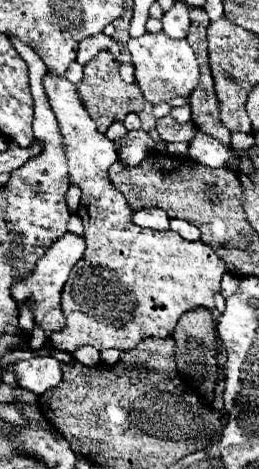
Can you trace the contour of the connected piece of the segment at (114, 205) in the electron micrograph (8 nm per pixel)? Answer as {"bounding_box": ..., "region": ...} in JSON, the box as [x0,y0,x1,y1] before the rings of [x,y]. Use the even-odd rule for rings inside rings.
{"bounding_box":[42,73,226,353],"region":[[[48,73],[42,79],[42,87],[48,95],[48,101],[62,131],[62,147],[68,159],[70,185],[76,185],[82,191],[78,215],[84,225],[86,243],[84,257],[74,265],[74,271],[70,273],[70,279],[66,281],[62,291],[62,311],[68,323],[62,333],[52,335],[52,347],[66,353],[72,353],[80,345],[92,345],[98,351],[130,351],[146,337],[172,337],[172,331],[182,313],[190,311],[192,307],[214,309],[214,295],[220,293],[220,281],[226,273],[224,261],[212,251],[210,245],[202,241],[186,241],[174,231],[150,231],[134,225],[132,209],[108,179],[108,169],[118,159],[114,143],[96,129],[96,123],[86,113],[86,107],[78,97],[76,87],[66,77],[56,77]]]}

